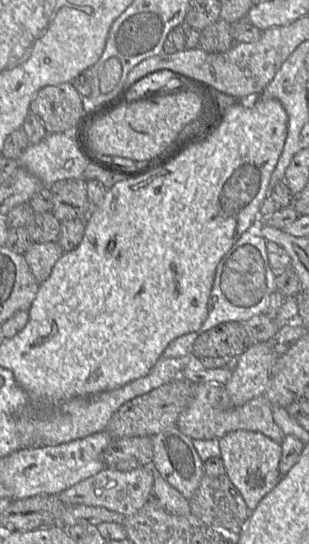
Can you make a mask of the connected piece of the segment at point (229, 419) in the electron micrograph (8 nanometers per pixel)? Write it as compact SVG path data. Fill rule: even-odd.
M194 383L194 398L179 415L176 426L192 440L220 439L236 430L261 432L281 444L285 437L273 419L272 404L265 394L257 396L241 406L234 406L223 384Z

